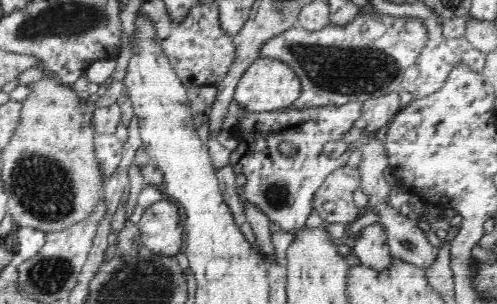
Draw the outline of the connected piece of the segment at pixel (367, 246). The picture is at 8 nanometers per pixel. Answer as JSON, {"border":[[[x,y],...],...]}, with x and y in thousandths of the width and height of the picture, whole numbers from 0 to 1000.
{"border":[[[765,730],[726,753],[720,780],[712,786],[708,826],[724,852],[726,868],[763,891],[789,868],[791,845],[779,806],[779,770]]]}

